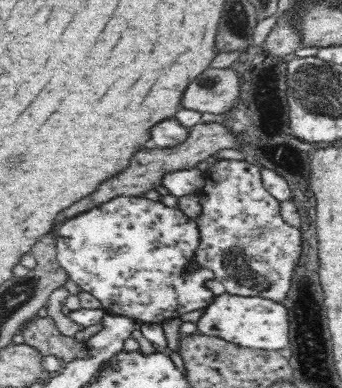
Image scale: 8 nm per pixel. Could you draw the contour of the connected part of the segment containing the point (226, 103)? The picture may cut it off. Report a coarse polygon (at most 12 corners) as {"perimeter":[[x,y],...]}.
{"perimeter":[[209,67],[191,81],[183,108],[223,114],[237,105],[240,76]]}

